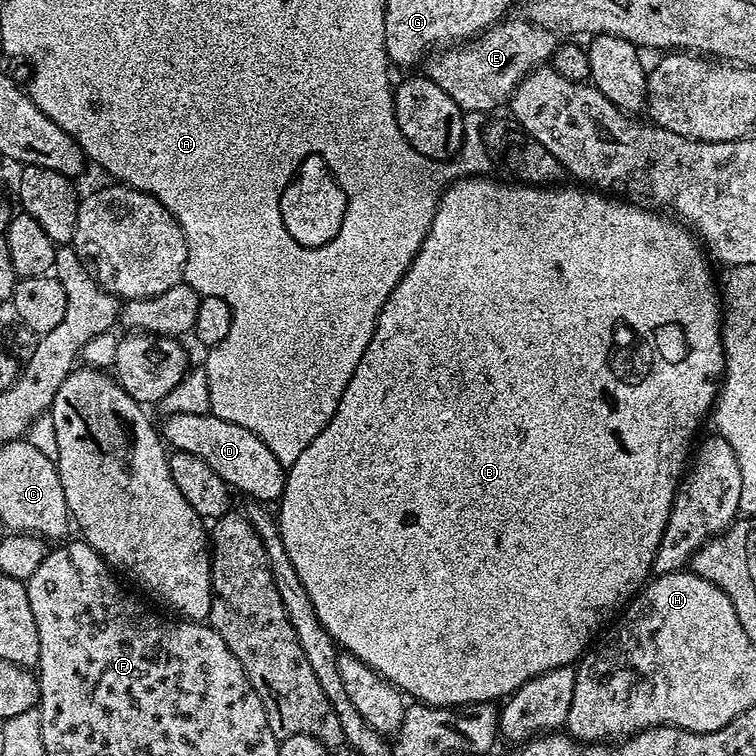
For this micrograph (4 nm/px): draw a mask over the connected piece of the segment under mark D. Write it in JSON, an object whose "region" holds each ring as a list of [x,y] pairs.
{"region":[[[174,413],[165,415],[162,421],[162,439],[169,449],[189,452],[194,454],[194,458],[202,458],[202,462],[206,462],[206,466],[210,466],[218,478],[228,483],[229,489],[249,496],[252,502],[279,501],[284,493],[286,470],[278,458],[274,458],[270,446],[266,446],[260,436],[246,430],[246,426],[234,426],[234,422],[226,422],[211,414]]]}

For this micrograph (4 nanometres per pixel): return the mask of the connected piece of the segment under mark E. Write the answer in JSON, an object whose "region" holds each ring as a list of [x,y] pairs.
{"region":[[[508,18],[484,29],[479,36],[467,42],[433,51],[423,61],[422,68],[429,80],[442,86],[442,90],[454,98],[461,112],[492,114],[499,104],[507,105],[511,101],[513,90],[524,81],[528,73],[551,61],[557,43],[557,33],[552,29],[533,24],[526,18]]]}

